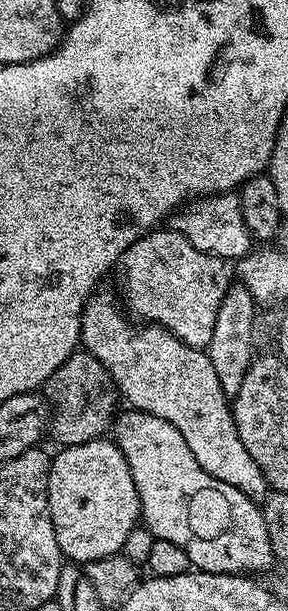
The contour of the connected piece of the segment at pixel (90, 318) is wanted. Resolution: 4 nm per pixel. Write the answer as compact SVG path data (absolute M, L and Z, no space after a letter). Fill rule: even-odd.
M105 290L93 292L80 315L80 344L83 351L90 353L102 366L108 368L108 373L114 378L119 395L129 400L131 407L138 412L154 414L154 418L162 418L186 438L186 446L190 446L190 454L218 482L226 482L251 500L263 501L269 495L270 489L258 462L250 458L246 446L242 446L242 438L238 438L236 423L232 417L232 405L229 397L222 390L222 382L218 382L218 374L214 374L214 366L210 366L207 351L194 346L186 346L173 332L167 332L159 324L145 323L144 328L132 328L133 321L126 315L125 309Z

